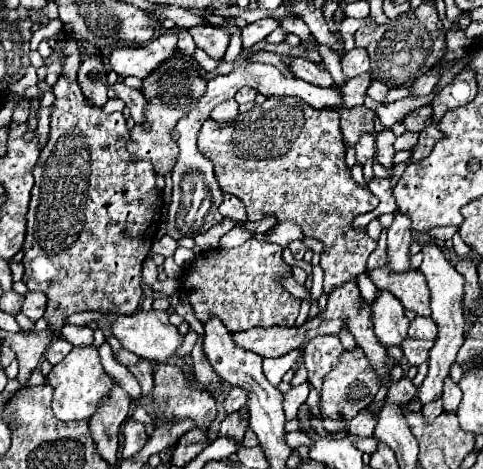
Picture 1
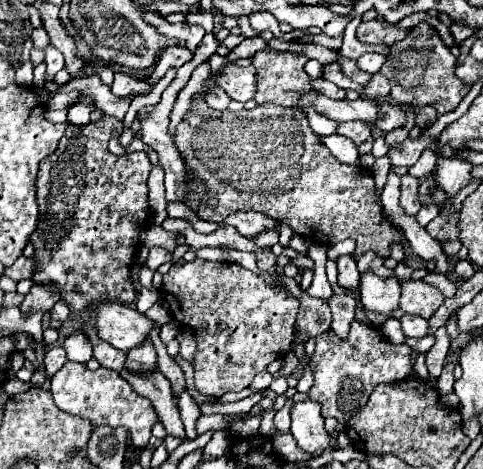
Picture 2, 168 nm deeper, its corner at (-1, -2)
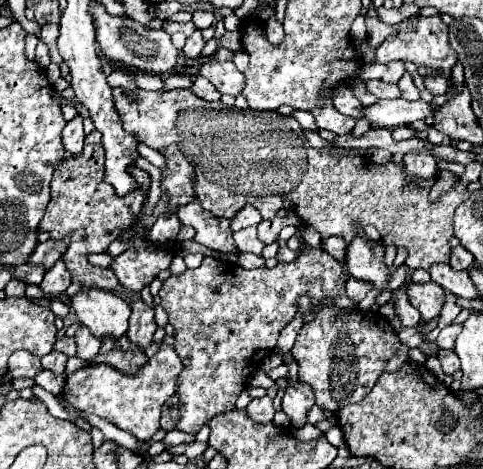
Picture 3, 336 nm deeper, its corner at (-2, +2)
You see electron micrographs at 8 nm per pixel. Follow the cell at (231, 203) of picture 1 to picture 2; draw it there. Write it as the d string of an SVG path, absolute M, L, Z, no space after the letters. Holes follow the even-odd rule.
M232 212L226 220L226 226L234 226L242 236L252 238L258 232L270 230L274 226L274 220L264 216L262 212Z

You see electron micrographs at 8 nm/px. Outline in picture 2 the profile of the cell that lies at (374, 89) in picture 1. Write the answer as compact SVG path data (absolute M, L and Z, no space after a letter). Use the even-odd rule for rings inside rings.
M378 102L378 112L380 116L376 118L376 128L388 132L388 130L404 126L404 112L400 106L390 102Z

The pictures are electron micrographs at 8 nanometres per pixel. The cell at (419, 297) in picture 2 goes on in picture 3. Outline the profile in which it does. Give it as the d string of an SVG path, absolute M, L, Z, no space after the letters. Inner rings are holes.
M435 282L409 284L407 296L409 296L409 302L419 310L421 322L429 322L429 320L437 318L443 308L443 302L445 302L443 288Z

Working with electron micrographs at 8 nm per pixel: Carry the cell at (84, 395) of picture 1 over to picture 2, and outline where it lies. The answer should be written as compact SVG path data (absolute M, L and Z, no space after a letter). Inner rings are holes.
M66 362L64 368L52 376L50 390L52 390L52 396L56 400L56 406L62 412L86 418L96 426L110 425L114 428L124 426L136 448L142 450L148 446L150 430L152 430L152 424L156 422L158 416L156 416L150 400L136 394L132 390L132 386L120 376L120 372L108 370L102 366L98 370L88 370L86 364ZM106 398L110 398L110 400L106 400Z

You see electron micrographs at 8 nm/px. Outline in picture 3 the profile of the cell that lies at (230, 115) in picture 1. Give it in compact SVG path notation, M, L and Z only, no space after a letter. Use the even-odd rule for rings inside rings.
M199 76L199 78L193 82L191 92L193 92L195 96L199 96L201 100L207 100L207 102L217 102L217 100L221 98L221 92L219 92L207 78L203 78L203 76Z

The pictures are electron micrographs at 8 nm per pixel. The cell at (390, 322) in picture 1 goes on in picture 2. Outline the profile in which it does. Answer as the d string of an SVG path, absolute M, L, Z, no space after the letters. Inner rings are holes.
M372 272L362 274L360 294L362 294L362 304L370 312L392 318L392 312L398 310L400 286L398 280L394 278L378 278Z

